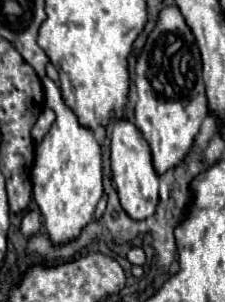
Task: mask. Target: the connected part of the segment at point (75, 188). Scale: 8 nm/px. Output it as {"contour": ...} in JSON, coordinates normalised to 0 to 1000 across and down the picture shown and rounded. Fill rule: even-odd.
{"contour":[[[218,255],[191,262],[200,341],[253,374],[236,427],[200,447],[182,480],[156,500],[147,546],[147,652],[191,712],[191,752],[236,811],[289,811],[333,798],[369,752],[413,732],[422,679],[458,652],[449,606],[449,493],[413,440],[342,407],[333,374],[280,341],[253,275]]]}

